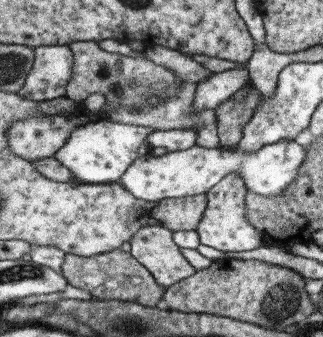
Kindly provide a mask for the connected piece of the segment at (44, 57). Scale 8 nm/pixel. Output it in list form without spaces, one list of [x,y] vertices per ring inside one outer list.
[[[58,44],[42,45],[34,47],[33,52],[32,67],[16,94],[32,101],[64,96],[72,67],[70,48]]]

